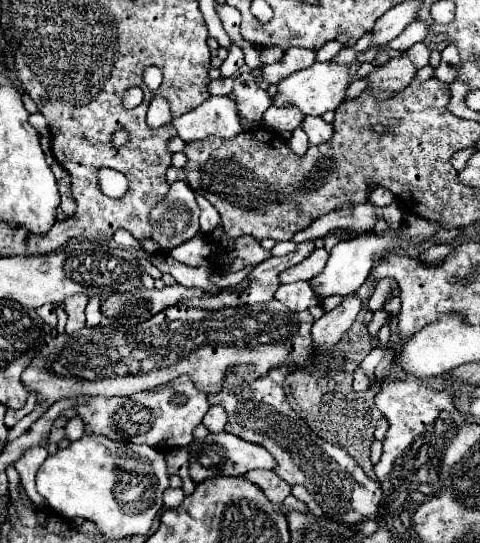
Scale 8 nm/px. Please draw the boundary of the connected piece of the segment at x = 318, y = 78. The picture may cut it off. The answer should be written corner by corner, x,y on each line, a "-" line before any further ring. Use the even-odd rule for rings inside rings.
346,47
330,63
314,63
308,69
290,73
278,83
278,91
272,97
272,105
298,107
304,115
324,115
326,111
334,111
346,99
346,89
350,83
350,65
354,61
356,61
356,51
352,47

